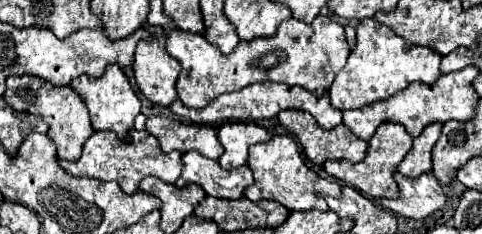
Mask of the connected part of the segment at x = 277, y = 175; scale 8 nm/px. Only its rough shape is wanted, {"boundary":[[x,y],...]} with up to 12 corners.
{"boundary":[[290,136],[250,148],[252,202],[328,210],[336,180],[312,172]]}

